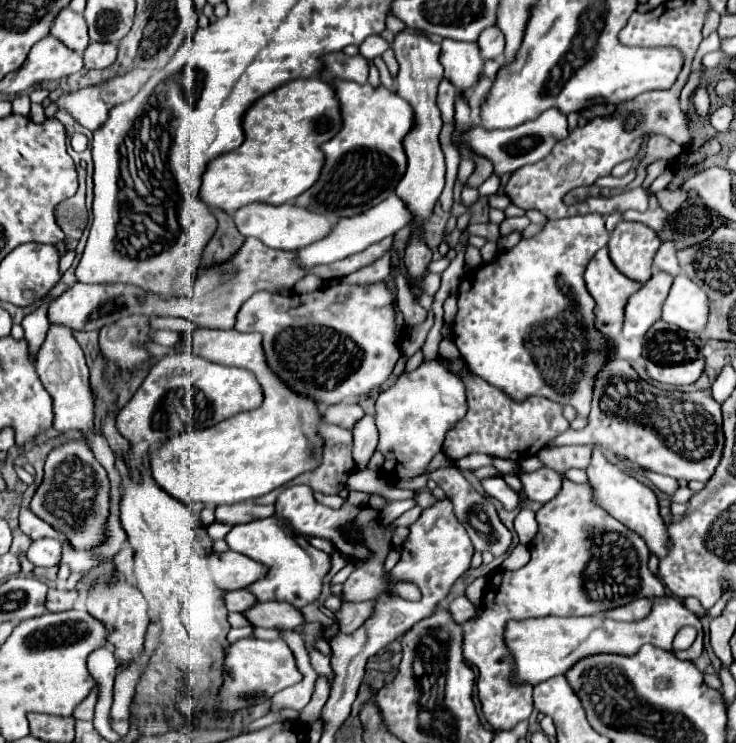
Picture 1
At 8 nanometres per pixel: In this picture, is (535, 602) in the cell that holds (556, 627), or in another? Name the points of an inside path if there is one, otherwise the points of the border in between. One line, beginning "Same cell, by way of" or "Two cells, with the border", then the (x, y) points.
Two cells, with the border (511, 658), (510, 651), (506, 648), (503, 635), (504, 628), (508, 620), (523, 620), (530, 618), (546, 617), (551, 615), (561, 617), (603, 615)

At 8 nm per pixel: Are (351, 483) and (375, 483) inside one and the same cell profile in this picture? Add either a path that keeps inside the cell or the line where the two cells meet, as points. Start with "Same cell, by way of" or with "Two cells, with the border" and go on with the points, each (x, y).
Same cell, by way of (363, 484)

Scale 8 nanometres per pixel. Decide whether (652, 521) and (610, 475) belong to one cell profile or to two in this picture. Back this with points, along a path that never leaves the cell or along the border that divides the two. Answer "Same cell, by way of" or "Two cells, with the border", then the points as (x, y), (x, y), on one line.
Same cell, by way of (627, 495)

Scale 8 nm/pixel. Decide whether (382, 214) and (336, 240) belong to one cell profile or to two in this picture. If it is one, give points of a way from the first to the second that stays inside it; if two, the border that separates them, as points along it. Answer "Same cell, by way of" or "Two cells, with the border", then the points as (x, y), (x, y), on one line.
Same cell, by way of (359, 226)

